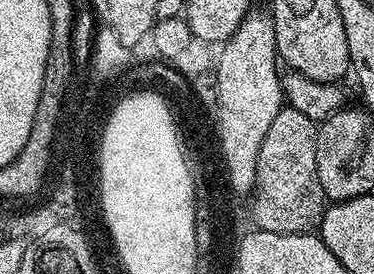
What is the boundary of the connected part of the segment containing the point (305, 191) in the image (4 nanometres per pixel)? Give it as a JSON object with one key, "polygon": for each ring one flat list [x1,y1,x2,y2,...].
{"polygon":[[284,107,269,126,260,158,259,198,256,198,259,222,267,229,281,231,283,235,315,233,323,222,325,198,317,175,316,132,316,122,290,107]]}

